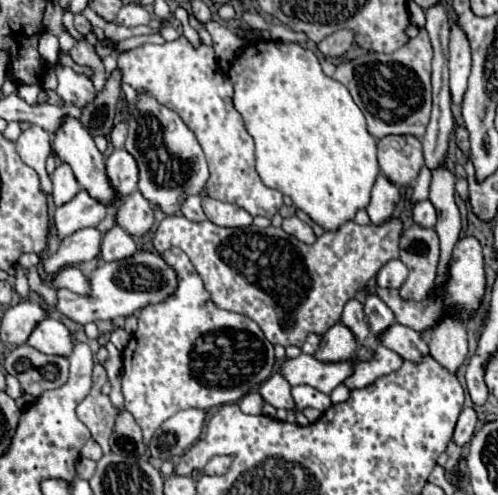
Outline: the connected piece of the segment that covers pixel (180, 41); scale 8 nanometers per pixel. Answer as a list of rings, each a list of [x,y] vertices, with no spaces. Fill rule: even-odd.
[[[181,34],[173,42],[145,44],[119,54],[119,68],[123,82],[129,82],[137,92],[151,94],[159,104],[177,112],[179,118],[197,136],[209,164],[211,178],[207,182],[207,194],[215,200],[237,204],[251,216],[271,218],[283,206],[283,194],[267,188],[255,170],[255,146],[253,138],[241,122],[241,114],[233,110],[233,86],[219,70],[215,52],[207,44],[197,48]]]

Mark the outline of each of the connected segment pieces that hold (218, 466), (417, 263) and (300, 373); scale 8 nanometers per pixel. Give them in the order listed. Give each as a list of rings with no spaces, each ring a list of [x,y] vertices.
[[[213,456],[207,464],[205,464],[205,474],[209,476],[215,476],[215,474],[225,474],[227,468],[231,466],[233,462],[233,456]]]
[[[413,224],[401,234],[401,262],[409,268],[409,276],[399,288],[403,300],[423,300],[435,278],[439,246],[433,228],[421,228]]]
[[[361,344],[357,354],[345,362],[321,362],[315,356],[301,354],[293,360],[287,360],[281,368],[285,378],[291,386],[307,384],[313,386],[325,394],[331,394],[335,386],[339,386],[343,380],[347,380],[357,362],[367,362],[373,358],[373,350],[367,344]]]

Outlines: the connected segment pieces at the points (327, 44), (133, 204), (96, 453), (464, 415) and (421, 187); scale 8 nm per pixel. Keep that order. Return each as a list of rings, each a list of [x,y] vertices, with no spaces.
[[[347,28],[345,30],[337,30],[335,34],[331,34],[329,38],[325,38],[319,44],[319,50],[325,56],[339,58],[339,56],[343,56],[353,46],[353,40],[355,40],[355,32],[353,30],[347,30]]]
[[[135,192],[117,204],[117,224],[129,234],[147,234],[153,220],[153,206],[141,198],[141,192]]]
[[[89,438],[85,442],[85,446],[81,448],[81,456],[91,458],[91,460],[99,460],[101,458],[101,446],[97,446],[97,442],[93,438]]]
[[[463,408],[463,412],[459,414],[459,420],[457,420],[457,426],[455,426],[455,432],[453,432],[453,442],[457,446],[465,446],[473,432],[475,432],[475,424],[477,424],[477,414],[473,408]]]
[[[423,168],[415,186],[413,186],[413,194],[411,194],[411,202],[421,202],[429,196],[429,182],[431,182],[431,170],[429,168]]]

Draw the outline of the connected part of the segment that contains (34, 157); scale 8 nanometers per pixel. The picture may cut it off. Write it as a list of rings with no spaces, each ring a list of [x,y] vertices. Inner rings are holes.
[[[29,126],[27,130],[21,132],[21,136],[17,140],[17,152],[27,166],[35,168],[35,172],[39,174],[39,180],[41,180],[41,192],[49,196],[51,178],[45,172],[45,160],[51,154],[51,136],[39,126]]]

